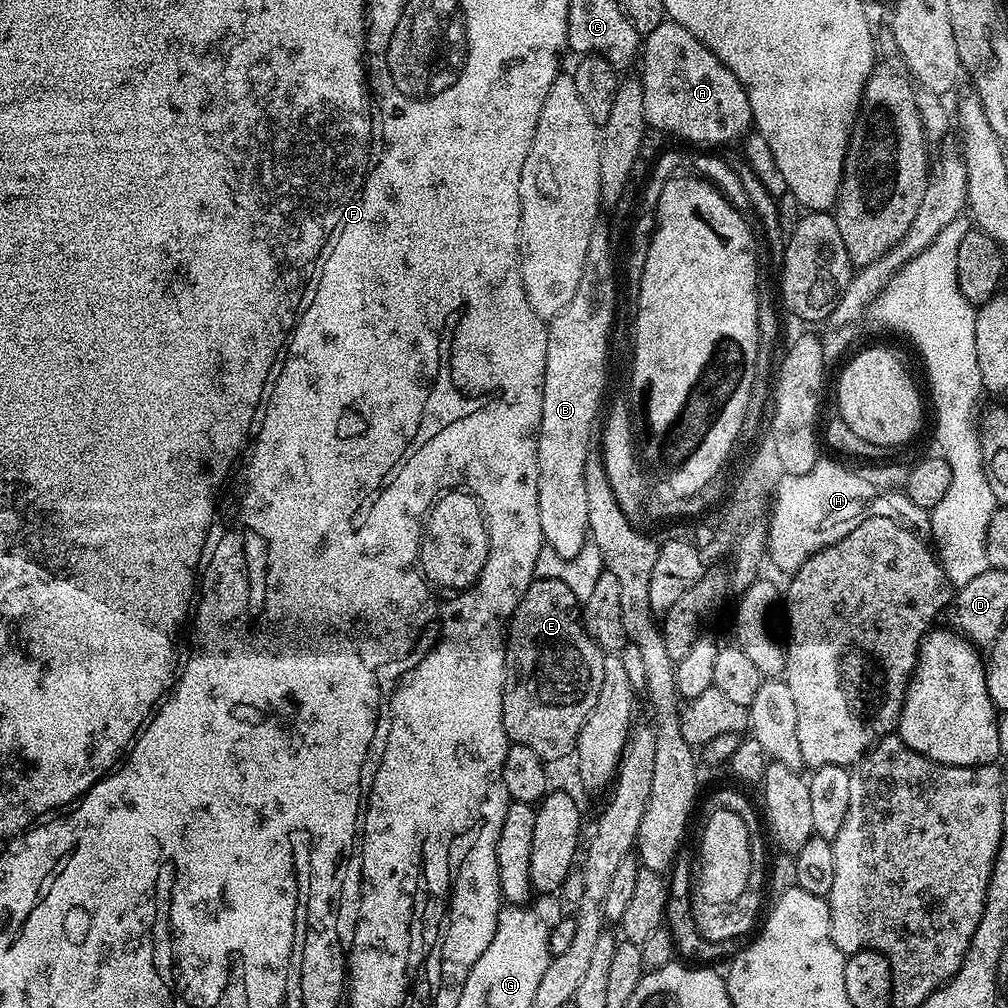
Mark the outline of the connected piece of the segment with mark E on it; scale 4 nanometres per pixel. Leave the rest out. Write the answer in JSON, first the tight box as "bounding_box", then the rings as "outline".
{"bounding_box":[502,578,604,762],"outline":[[[554,578],[533,579],[506,629],[502,722],[509,741],[530,746],[546,762],[569,759],[594,702],[598,702],[604,657],[584,631],[576,596]]]}

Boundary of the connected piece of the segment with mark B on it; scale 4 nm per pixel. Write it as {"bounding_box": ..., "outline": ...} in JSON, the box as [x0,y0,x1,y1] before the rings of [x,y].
{"bounding_box":[536,222,616,560],"outline":[[[604,222],[593,226],[586,262],[582,266],[582,279],[578,291],[570,298],[558,315],[547,321],[546,374],[542,394],[540,433],[536,435],[538,450],[538,518],[542,518],[542,534],[547,547],[569,560],[578,555],[589,543],[588,515],[586,514],[586,462],[592,448],[592,427],[604,400],[604,387],[608,384],[608,335],[616,320],[616,264],[612,261],[612,240]]]}

